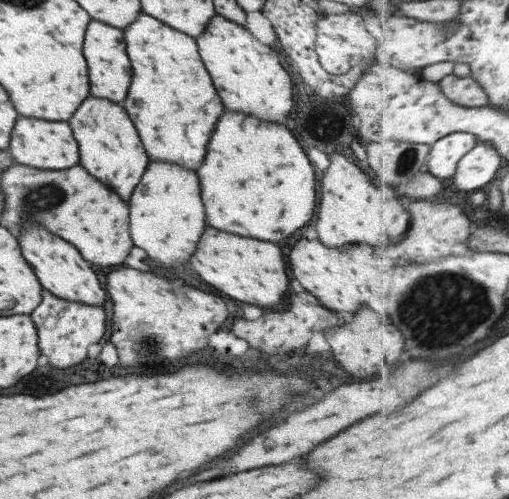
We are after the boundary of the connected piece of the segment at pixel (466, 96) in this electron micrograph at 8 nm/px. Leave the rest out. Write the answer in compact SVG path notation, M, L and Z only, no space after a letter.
M446 75L439 81L442 84L442 90L454 104L466 106L466 108L478 108L480 106L490 105L490 98L484 92L484 88L470 76L460 78Z

